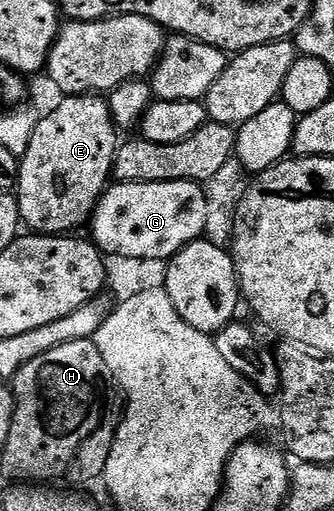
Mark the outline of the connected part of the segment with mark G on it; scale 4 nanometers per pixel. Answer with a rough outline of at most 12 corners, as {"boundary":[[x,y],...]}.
{"boundary":[[116,182],[90,219],[105,255],[167,260],[207,228],[198,182]]}

